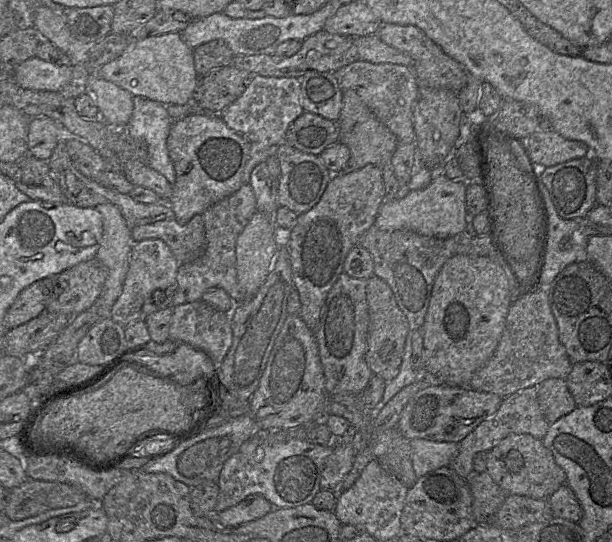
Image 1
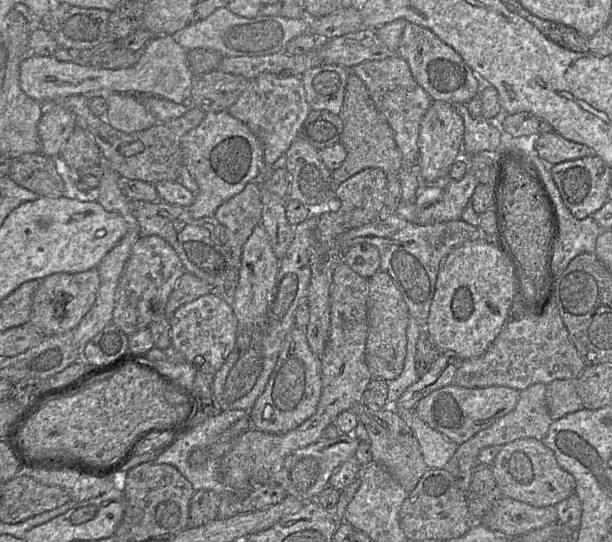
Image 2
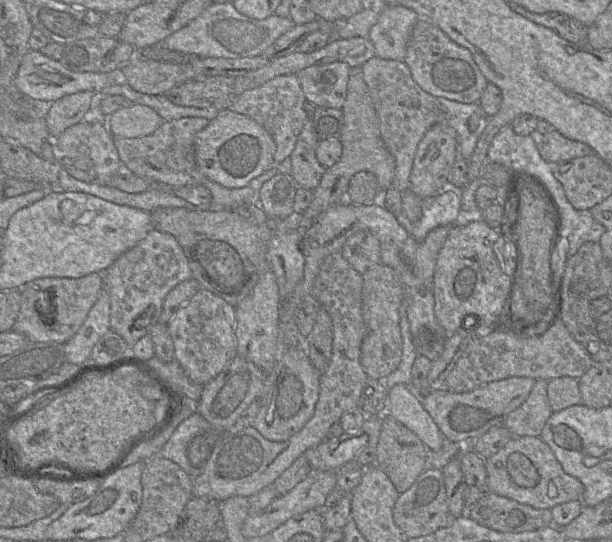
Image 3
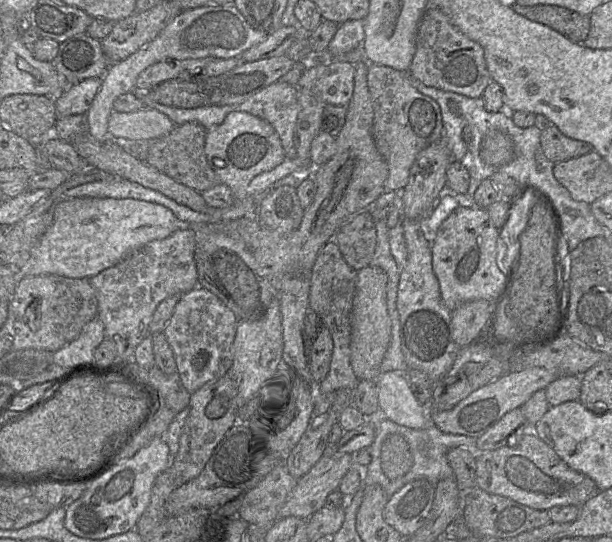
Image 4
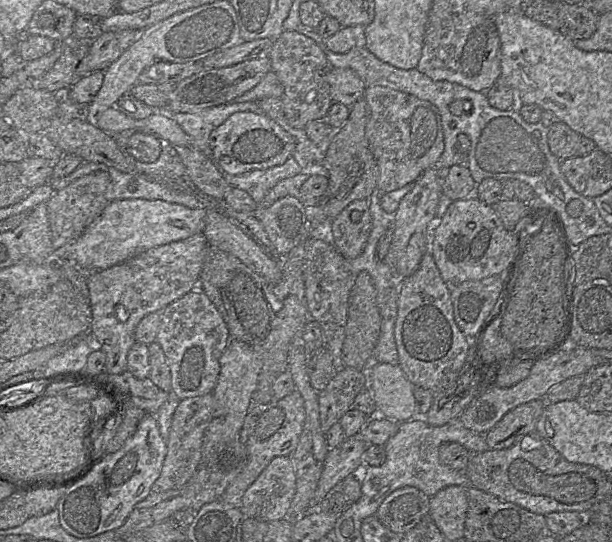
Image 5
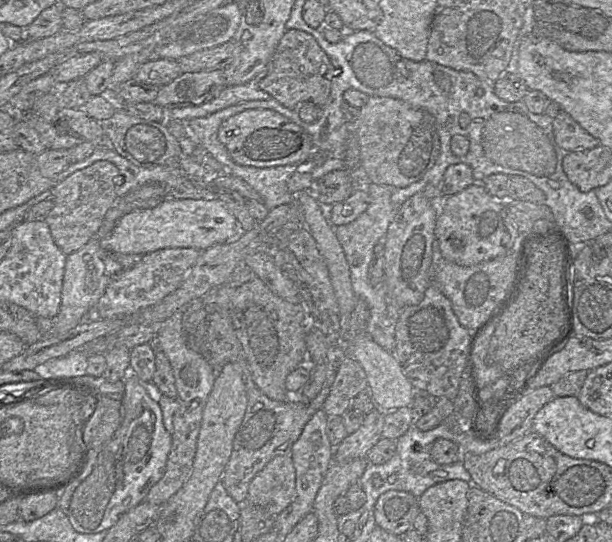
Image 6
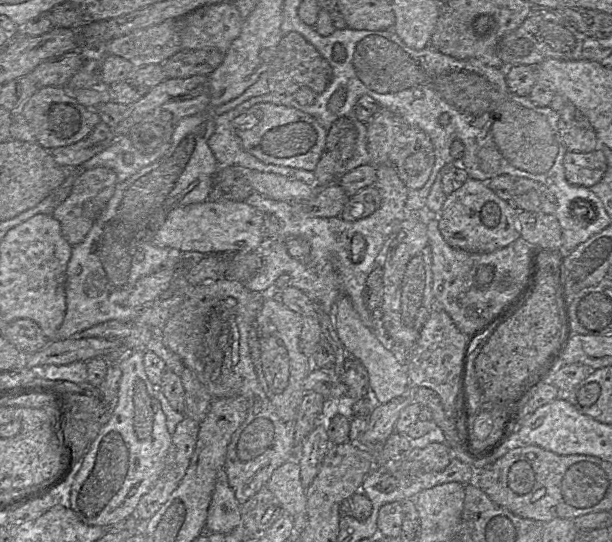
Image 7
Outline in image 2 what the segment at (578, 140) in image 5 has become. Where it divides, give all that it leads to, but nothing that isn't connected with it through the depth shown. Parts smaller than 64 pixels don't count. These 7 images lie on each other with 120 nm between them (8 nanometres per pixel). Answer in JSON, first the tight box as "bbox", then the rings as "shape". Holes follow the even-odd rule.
{"bbox":[535,130,596,164],"shape":[[[554,130],[540,133],[535,147],[539,157],[551,164],[596,155],[588,146],[567,140]]]}

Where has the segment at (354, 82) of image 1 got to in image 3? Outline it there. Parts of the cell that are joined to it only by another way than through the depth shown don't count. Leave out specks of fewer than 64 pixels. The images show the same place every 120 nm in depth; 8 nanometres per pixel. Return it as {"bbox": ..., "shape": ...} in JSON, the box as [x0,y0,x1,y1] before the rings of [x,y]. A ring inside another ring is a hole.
{"bbox":[361,56,446,192],"shape":[[[374,56],[361,67],[378,117],[381,139],[395,159],[392,186],[403,192],[410,186],[410,174],[420,140],[433,125],[446,121],[446,110],[436,97],[422,90],[413,80],[405,61]]]}

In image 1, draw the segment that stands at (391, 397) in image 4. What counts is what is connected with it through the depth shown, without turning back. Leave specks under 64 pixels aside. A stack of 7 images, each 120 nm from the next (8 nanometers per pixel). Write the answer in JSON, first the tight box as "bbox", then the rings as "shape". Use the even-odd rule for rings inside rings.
{"bbox":[410,438,458,478],"shape":[[[421,438],[410,440],[412,466],[417,478],[450,465],[458,443],[436,442]]]}

